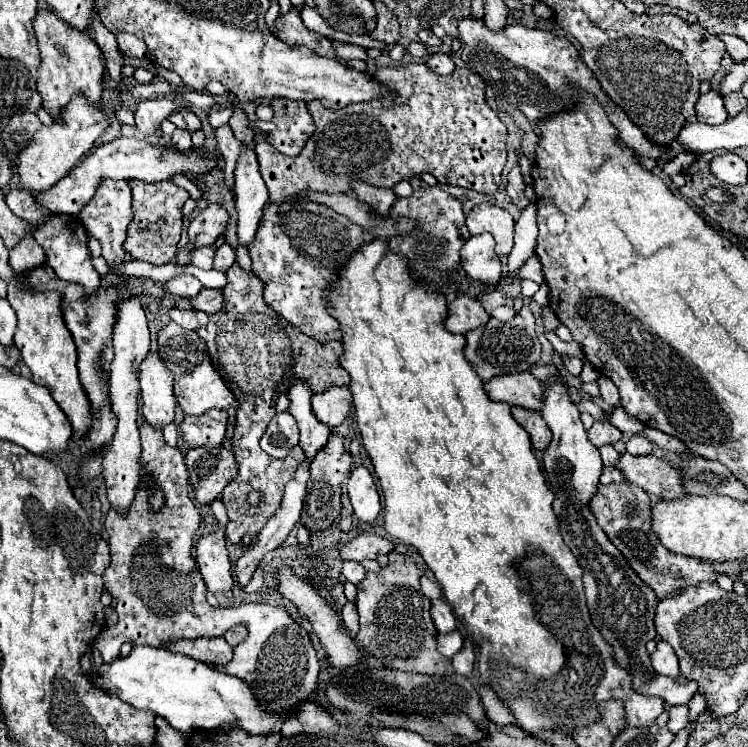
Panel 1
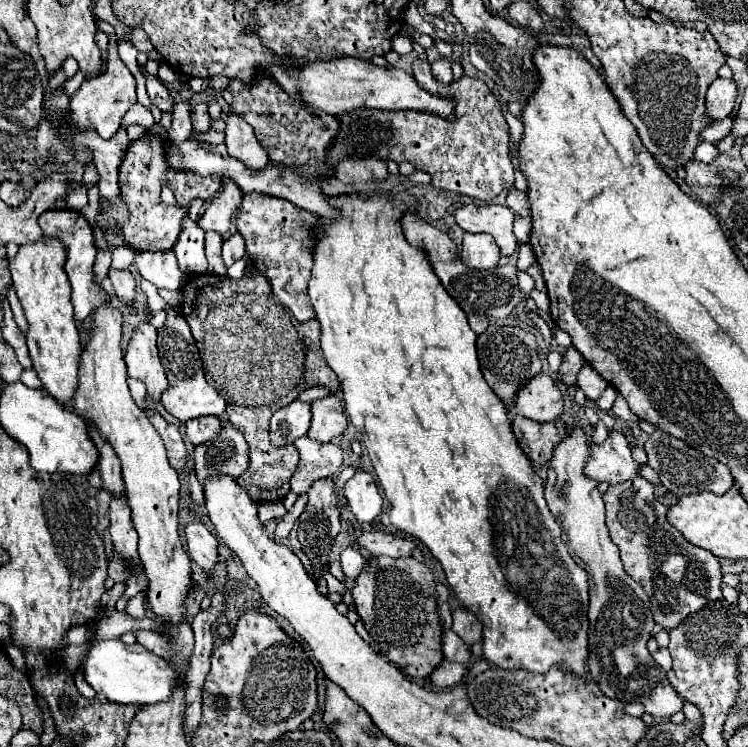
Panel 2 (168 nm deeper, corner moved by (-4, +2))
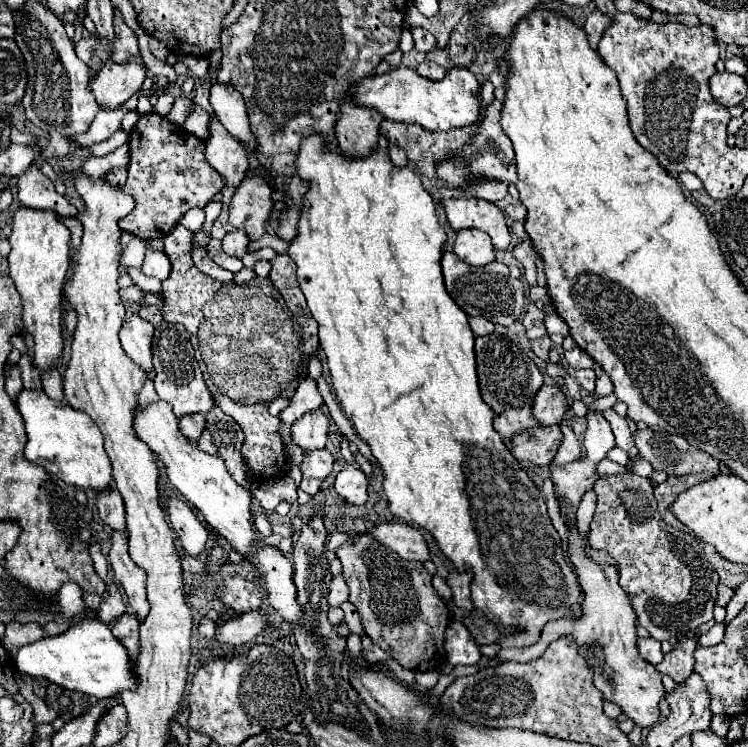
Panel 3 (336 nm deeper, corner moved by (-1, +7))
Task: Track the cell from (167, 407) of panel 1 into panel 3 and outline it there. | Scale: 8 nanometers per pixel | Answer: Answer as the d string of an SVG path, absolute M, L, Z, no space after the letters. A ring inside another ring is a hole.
M131 315L129 319L125 319L121 331L121 345L123 351L143 369L143 371L151 371L153 363L151 363L151 339L153 339L153 325L145 319L141 319L139 315Z

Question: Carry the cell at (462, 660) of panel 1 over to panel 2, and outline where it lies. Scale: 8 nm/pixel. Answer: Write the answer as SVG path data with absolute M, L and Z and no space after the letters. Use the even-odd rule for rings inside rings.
M456 608L452 616L454 616L452 630L468 644L468 648L472 648L476 642L482 640L482 624L472 612L466 612L464 608Z

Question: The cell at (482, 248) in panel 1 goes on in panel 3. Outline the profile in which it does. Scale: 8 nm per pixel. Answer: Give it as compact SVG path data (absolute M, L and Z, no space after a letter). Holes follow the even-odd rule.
M463 229L457 233L455 245L453 245L455 255L469 263L469 265L487 265L495 259L495 249L491 243L491 237L479 229Z

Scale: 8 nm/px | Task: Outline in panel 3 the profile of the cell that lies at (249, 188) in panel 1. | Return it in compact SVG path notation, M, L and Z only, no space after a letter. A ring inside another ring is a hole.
M217 83L211 87L211 107L215 117L239 143L249 145L251 149L257 147L249 129L243 97L231 83Z

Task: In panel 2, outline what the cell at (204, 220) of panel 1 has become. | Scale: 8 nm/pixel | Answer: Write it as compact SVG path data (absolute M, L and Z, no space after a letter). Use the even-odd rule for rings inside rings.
M228 178L222 180L222 192L208 202L208 208L198 218L198 226L206 232L214 230L218 234L226 234L240 202L242 202L240 188Z

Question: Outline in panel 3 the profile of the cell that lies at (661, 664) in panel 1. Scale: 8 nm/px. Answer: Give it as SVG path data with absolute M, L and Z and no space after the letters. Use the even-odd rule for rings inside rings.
M639 637L639 639L637 639L637 651L639 651L639 655L641 655L645 661L649 661L651 665L659 665L659 663L663 661L661 643L655 641L655 639L651 639L651 637L647 637L647 639Z

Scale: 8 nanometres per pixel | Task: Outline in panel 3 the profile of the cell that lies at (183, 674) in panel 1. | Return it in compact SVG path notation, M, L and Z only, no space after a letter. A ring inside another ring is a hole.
M83 619L61 635L45 637L23 645L17 653L17 667L19 671L35 679L43 677L65 691L87 693L97 699L117 695L137 685L135 675L131 673L131 661L125 647L111 635L111 629L99 619Z

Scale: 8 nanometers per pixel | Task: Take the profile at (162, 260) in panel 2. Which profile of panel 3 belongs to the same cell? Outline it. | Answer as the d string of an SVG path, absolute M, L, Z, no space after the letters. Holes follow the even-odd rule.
M147 251L143 261L143 273L157 279L167 279L171 271L171 263L163 251Z

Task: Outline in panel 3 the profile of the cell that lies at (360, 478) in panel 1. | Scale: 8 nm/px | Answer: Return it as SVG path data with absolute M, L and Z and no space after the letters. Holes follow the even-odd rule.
M345 467L339 471L335 479L335 491L339 497L343 497L349 505L363 505L367 501L367 477L357 467Z

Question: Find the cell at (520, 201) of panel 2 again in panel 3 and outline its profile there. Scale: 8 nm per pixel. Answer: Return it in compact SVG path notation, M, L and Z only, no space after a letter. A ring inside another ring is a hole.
M511 201L507 207L505 207L505 215L513 221L523 221L525 219L525 207L521 201Z

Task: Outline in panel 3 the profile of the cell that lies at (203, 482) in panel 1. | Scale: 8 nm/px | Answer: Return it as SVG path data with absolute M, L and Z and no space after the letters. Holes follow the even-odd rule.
M217 405L213 411L205 415L205 431L201 439L197 441L197 447L205 453L217 455L225 461L225 467L229 475L241 485L249 487L253 483L247 465L241 457L241 443L243 443L243 431L235 419L225 415Z

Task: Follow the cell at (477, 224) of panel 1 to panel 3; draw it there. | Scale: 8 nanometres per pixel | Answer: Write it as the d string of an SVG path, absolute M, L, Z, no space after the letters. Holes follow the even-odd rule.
M447 199L443 203L447 213L447 223L459 231L459 229L481 229L489 233L495 249L507 249L511 243L507 217L505 213L489 201L483 199Z

